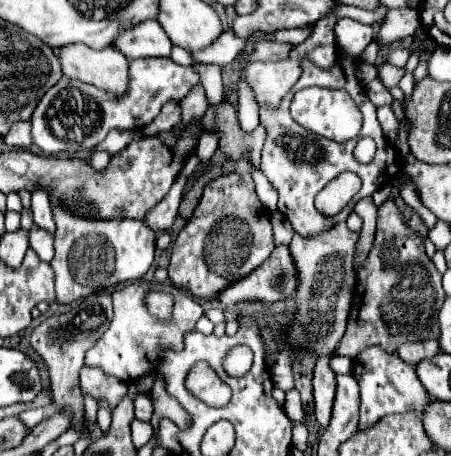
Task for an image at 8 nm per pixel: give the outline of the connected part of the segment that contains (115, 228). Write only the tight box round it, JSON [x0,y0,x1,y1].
[50,204,154,304]

